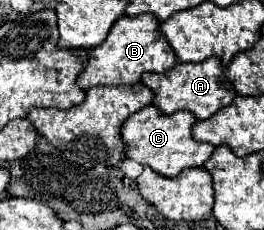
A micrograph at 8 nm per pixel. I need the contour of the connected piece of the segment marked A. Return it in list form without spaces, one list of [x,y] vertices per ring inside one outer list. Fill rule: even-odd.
[[[210,57],[202,63],[176,63],[164,73],[144,73],[142,83],[154,91],[154,105],[162,113],[188,109],[198,119],[212,117],[222,107],[228,107],[236,97],[236,91],[232,89],[232,85],[228,85],[228,79],[224,77],[224,65],[218,57]]]

